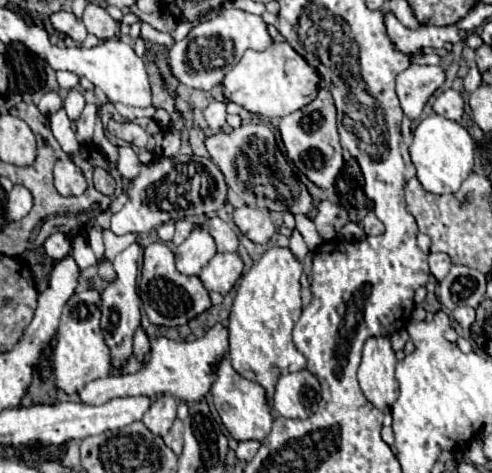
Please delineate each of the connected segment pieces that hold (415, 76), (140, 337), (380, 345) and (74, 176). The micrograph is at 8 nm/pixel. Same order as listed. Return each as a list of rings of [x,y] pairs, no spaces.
[[[411,64],[397,76],[397,96],[407,118],[417,120],[423,106],[433,92],[445,82],[445,70],[441,66]]]
[[[139,326],[137,332],[135,332],[135,338],[133,338],[133,352],[137,356],[137,360],[143,360],[145,352],[149,352],[149,338],[145,334],[145,330]]]
[[[373,336],[363,346],[363,360],[359,366],[359,384],[363,394],[381,412],[389,412],[397,400],[397,358],[389,338]]]
[[[67,158],[65,161],[58,160],[56,165],[53,176],[55,176],[55,188],[57,188],[57,192],[61,196],[81,196],[85,192],[85,188],[87,188],[85,176],[83,176],[81,168],[71,158]]]

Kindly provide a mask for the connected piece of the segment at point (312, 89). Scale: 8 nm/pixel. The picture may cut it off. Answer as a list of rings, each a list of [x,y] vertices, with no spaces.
[[[289,42],[271,44],[263,52],[247,50],[237,66],[223,78],[223,96],[263,118],[283,118],[307,106],[319,92],[319,74],[289,46]]]

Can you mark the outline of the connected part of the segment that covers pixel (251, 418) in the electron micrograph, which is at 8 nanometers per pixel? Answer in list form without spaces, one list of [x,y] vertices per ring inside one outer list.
[[[223,356],[221,362],[217,364],[211,394],[213,394],[213,404],[219,412],[225,428],[229,430],[229,434],[235,440],[239,440],[239,442],[241,440],[259,440],[261,442],[269,436],[269,430],[271,430],[275,418],[273,418],[273,406],[267,400],[265,388],[261,384],[251,382],[251,380],[243,378],[241,374],[237,374],[227,356]]]

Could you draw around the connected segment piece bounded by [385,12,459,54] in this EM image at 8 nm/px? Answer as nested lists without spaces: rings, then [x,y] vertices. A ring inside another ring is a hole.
[[[391,12],[385,14],[385,26],[395,48],[405,54],[413,54],[423,48],[443,48],[445,42],[451,42],[451,44],[459,42],[457,26],[443,26],[443,28],[419,26],[411,30],[411,28],[405,28]]]

